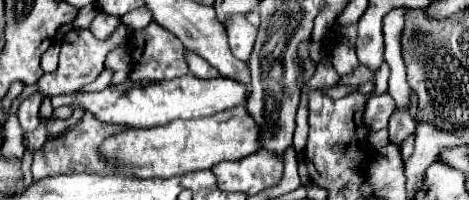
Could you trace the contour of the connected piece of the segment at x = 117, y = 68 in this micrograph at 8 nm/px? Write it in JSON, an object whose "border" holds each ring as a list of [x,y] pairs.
{"border":[[[124,46],[112,50],[108,56],[106,56],[106,66],[112,68],[116,74],[114,74],[114,80],[112,84],[118,84],[118,82],[124,82],[124,78],[128,78],[130,74],[130,54]]]}

